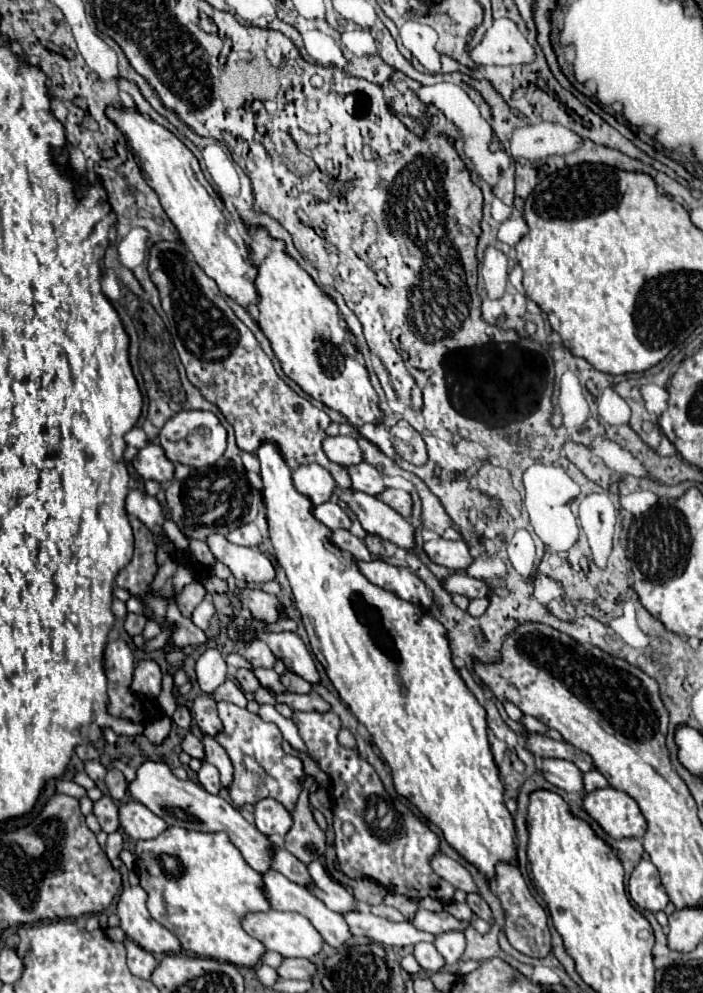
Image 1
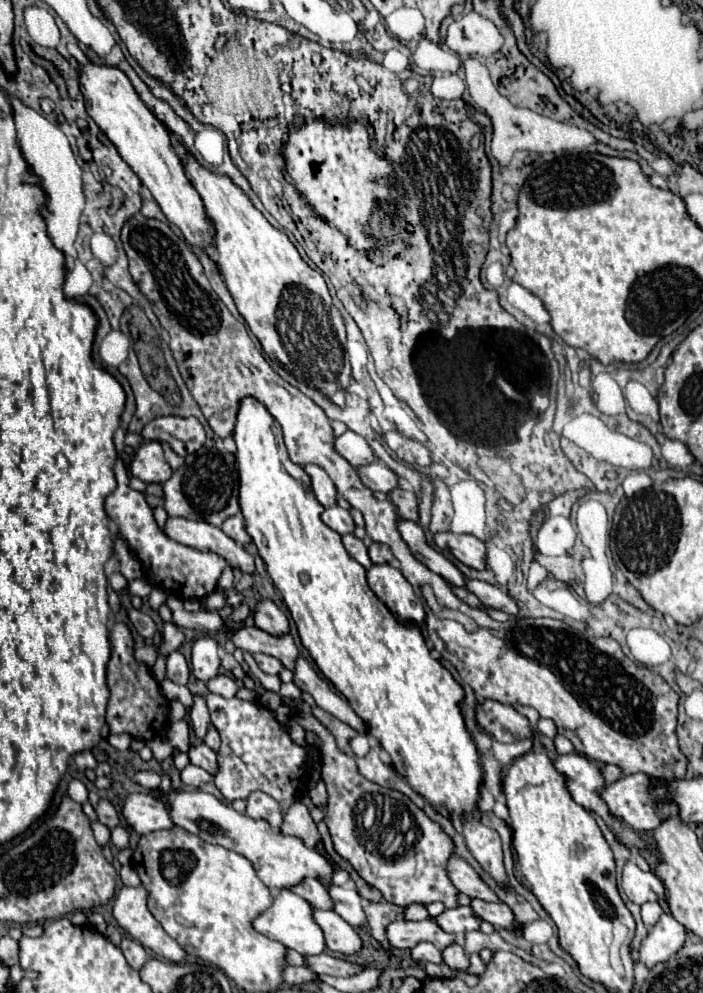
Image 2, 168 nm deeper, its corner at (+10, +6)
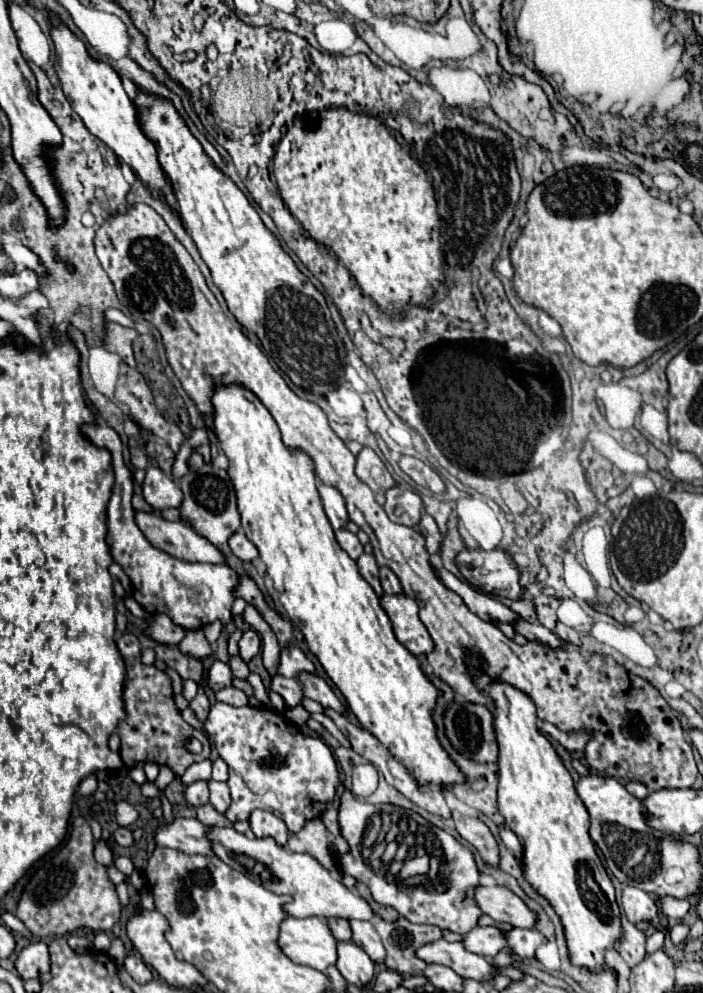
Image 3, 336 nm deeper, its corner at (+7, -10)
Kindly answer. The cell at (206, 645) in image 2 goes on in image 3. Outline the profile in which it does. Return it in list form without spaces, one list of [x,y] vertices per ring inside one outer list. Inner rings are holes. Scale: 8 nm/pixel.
[[[214,660],[212,666],[208,668],[208,686],[214,692],[218,692],[218,690],[222,690],[224,686],[230,686],[230,684],[232,684],[232,672],[230,672],[228,664]]]

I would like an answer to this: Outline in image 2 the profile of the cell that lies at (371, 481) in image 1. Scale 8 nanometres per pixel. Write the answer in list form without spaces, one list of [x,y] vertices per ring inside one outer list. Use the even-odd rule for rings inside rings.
[[[373,462],[373,464],[367,464],[367,466],[361,466],[357,468],[359,476],[361,476],[361,482],[371,488],[373,492],[385,492],[389,494],[391,490],[395,490],[399,486],[399,476],[385,466],[385,462]]]

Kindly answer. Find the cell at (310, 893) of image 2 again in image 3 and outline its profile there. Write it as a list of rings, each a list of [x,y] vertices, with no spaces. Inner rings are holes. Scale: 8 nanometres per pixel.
[[[326,918],[324,922],[326,922],[326,926],[330,928],[330,932],[336,940],[350,940],[352,938],[350,924],[344,918]]]

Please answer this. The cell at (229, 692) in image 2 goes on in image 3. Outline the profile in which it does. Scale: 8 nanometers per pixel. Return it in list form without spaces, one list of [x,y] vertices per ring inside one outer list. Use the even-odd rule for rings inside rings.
[[[226,686],[226,688],[218,690],[216,692],[216,700],[224,702],[224,704],[230,704],[230,706],[236,706],[236,708],[248,704],[248,696],[242,690],[234,688],[234,686]]]

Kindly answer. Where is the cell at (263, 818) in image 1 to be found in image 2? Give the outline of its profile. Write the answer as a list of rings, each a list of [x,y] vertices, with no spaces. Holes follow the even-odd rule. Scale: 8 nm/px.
[[[251,792],[249,794],[249,798],[247,798],[247,814],[251,818],[255,818],[255,820],[259,820],[259,818],[267,820],[275,832],[279,830],[281,818],[283,818],[279,804],[271,796],[267,796],[265,792]]]

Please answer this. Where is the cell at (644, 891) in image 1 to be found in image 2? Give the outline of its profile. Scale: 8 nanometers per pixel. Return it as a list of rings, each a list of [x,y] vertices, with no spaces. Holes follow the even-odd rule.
[[[627,862],[623,868],[623,878],[621,878],[623,892],[627,898],[635,904],[645,904],[651,900],[661,900],[665,898],[665,888],[661,880],[653,872],[643,872],[635,862]]]

